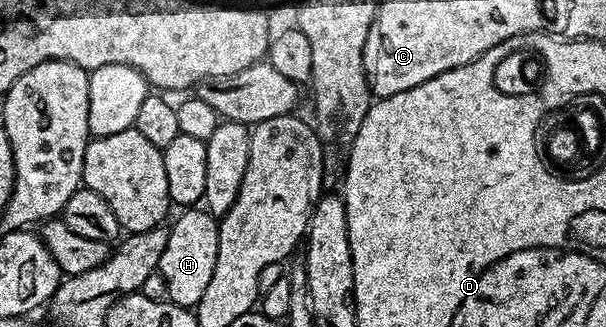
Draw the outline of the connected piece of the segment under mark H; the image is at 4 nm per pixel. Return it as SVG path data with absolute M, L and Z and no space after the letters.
M186 209L181 214L184 220L189 221L187 228L185 231L171 229L168 233L168 245L164 245L157 274L162 275L166 282L165 298L169 302L194 309L212 279L212 269L216 269L219 220L205 209Z

